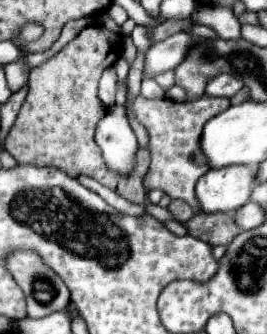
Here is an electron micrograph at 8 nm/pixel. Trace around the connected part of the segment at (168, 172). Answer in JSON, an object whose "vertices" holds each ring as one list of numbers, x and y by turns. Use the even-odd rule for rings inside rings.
{"vertices":[[137,95,131,103,133,117,147,129,149,143,147,149,151,153,151,165,143,179,143,185,151,189,165,191,171,199,183,199,187,201,197,213,199,203,195,201,195,183,197,179,207,173,207,161,203,153,199,153,199,137,203,125,225,111,229,107,229,99,225,97,201,97,197,101,189,103,177,103,171,99,145,99,143,95]]}

